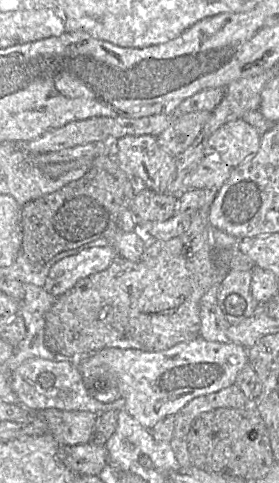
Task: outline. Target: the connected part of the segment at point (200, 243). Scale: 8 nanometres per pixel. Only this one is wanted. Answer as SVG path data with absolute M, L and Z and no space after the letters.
M203 207L191 216L191 224L182 235L170 240L151 240L147 243L142 258L131 262L118 256L108 268L80 280L71 290L55 299L55 302L45 315L44 343L56 356L77 359L89 356L105 348L138 349L145 352L160 352L168 350L179 343L200 337L199 303L203 295L213 285L219 285L226 277L226 269L217 265L214 259L214 249L210 238L209 207Z

